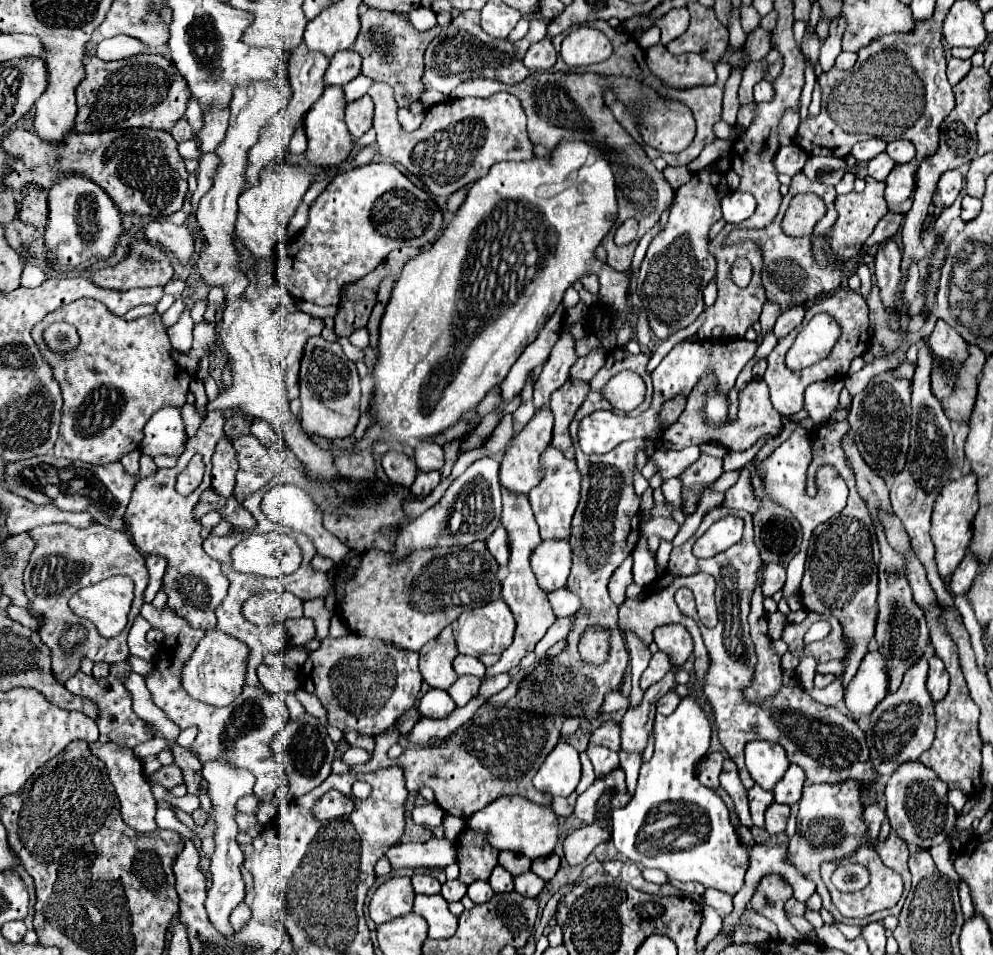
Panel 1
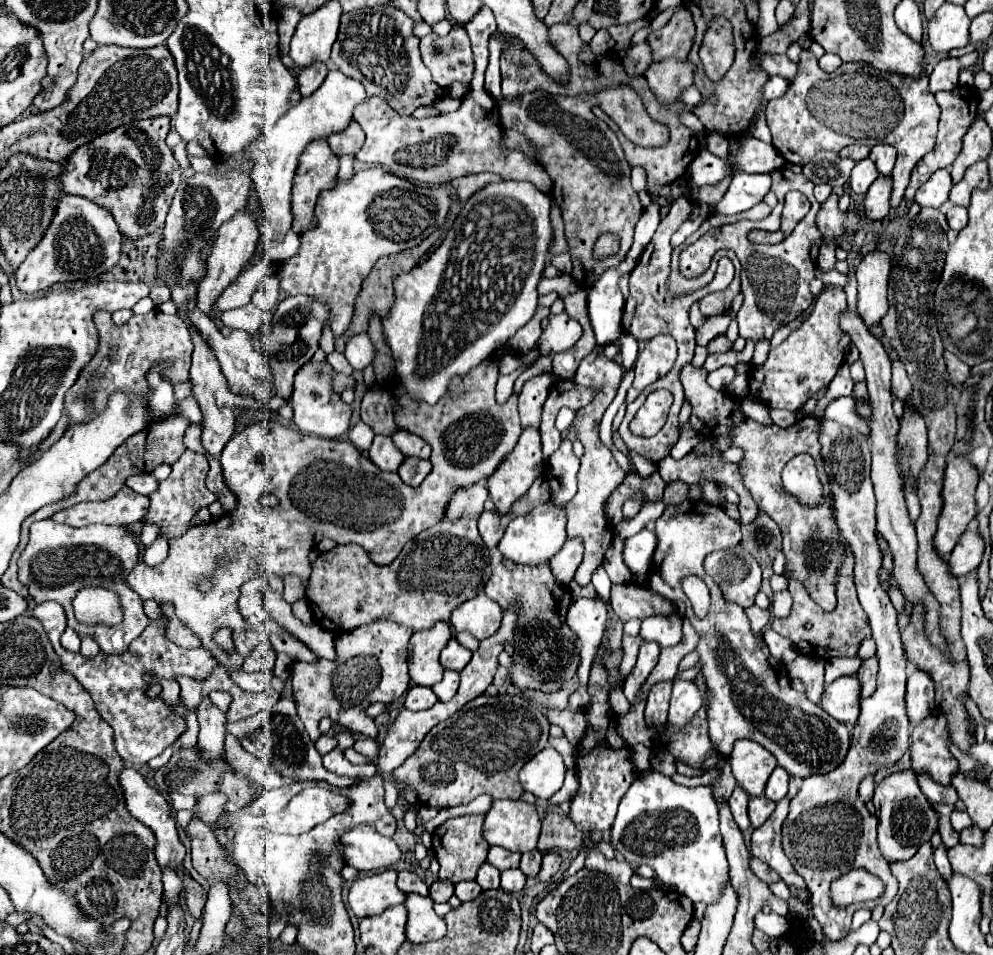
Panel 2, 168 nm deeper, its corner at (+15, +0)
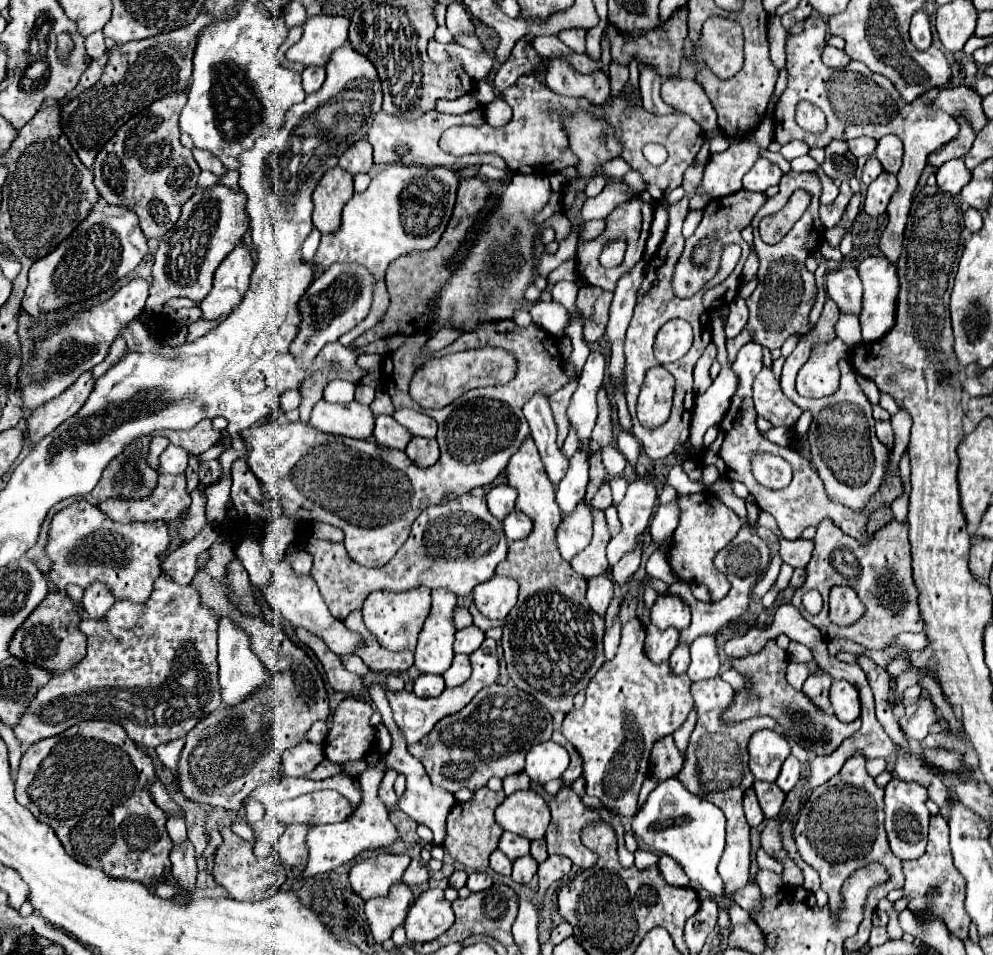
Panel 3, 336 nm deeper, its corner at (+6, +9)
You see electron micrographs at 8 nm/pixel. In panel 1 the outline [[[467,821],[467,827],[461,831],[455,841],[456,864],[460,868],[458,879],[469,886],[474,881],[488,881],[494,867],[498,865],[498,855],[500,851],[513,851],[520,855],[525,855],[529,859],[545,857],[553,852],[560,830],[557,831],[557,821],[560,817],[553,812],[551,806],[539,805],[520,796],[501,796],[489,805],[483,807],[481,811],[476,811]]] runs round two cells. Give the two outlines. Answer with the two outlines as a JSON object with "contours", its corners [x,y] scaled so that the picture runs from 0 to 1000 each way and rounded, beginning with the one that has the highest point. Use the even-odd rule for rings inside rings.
{"contours":[[[[524,834],[502,835],[469,860],[470,865],[477,870],[489,873],[497,889],[517,891],[536,901],[556,893],[564,872],[564,869],[561,870],[561,860],[564,860],[564,855],[557,850],[555,844],[543,843]]],[[[468,866],[460,880],[459,905],[463,909],[461,920],[472,928],[477,923],[491,923],[497,908],[502,906],[501,889],[492,884],[489,873]]]]}

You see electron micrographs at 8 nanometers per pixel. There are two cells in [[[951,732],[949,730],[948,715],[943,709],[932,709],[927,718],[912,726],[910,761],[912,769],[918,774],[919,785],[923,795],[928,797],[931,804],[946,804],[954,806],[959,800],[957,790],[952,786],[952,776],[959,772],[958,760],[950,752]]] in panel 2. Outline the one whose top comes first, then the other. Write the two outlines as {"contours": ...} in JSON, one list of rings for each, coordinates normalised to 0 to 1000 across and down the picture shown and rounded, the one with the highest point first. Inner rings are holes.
{"contours":[[[[939,742],[934,752],[928,753],[923,759],[918,760],[916,797],[918,805],[925,810],[933,810],[939,818],[947,822],[957,822],[959,813],[966,808],[965,796],[957,787],[958,766],[956,764],[955,749],[950,742]]],[[[924,810],[924,818],[930,832],[935,835],[938,842],[961,844],[966,838],[965,829],[959,821],[947,822],[939,818],[939,815],[933,810]]]]}

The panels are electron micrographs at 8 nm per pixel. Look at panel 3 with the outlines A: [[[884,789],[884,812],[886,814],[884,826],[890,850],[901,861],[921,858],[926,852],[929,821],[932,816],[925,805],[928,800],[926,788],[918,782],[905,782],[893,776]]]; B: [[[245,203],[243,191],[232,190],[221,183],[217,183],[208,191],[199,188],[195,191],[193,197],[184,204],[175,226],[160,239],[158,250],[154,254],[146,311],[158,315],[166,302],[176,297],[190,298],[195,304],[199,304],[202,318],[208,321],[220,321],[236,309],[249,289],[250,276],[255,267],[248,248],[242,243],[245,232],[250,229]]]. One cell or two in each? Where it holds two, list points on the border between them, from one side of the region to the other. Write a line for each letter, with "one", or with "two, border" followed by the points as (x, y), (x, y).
A: one
B: two, border (241, 243), (217, 266), (213, 274), (210, 290), (198, 303)

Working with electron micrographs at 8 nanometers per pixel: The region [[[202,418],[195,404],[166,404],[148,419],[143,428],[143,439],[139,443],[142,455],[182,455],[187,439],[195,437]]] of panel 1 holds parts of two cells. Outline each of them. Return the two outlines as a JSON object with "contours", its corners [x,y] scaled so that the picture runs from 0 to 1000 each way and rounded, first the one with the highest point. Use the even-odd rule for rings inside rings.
{"contours":[[[[187,422],[183,425],[183,439],[186,448],[186,454],[189,460],[196,458],[203,442],[202,435],[198,431],[196,423]]],[[[167,423],[149,439],[144,448],[144,460],[140,464],[143,476],[158,479],[160,476],[183,476],[188,463],[183,439],[183,423]]]]}

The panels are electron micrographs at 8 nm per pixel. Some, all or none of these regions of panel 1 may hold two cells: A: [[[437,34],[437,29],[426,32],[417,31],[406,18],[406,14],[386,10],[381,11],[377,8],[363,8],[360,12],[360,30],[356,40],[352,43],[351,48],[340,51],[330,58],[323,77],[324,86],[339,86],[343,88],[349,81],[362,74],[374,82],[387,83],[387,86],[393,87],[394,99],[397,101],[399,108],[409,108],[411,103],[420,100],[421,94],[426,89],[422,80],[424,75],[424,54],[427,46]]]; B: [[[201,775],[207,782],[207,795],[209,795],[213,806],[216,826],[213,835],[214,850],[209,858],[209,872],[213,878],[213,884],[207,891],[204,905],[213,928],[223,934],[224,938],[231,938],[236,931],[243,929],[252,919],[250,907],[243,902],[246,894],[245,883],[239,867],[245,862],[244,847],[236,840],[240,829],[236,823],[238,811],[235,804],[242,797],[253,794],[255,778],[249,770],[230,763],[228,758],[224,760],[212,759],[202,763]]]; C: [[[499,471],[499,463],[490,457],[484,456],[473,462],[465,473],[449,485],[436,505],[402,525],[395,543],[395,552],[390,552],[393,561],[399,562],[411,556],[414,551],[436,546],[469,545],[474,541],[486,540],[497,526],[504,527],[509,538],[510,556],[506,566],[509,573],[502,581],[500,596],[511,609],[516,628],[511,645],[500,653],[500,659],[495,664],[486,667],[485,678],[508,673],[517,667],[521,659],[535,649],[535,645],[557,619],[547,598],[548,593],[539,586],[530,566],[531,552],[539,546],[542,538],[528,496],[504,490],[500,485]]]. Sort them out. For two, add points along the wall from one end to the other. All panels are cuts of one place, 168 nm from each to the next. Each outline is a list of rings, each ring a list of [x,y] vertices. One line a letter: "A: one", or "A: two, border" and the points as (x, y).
A: two, border (350, 48), (359, 56), (360, 73)
B: two, border (242, 902), (229, 916), (229, 922), (236, 930)
C: two, border (503, 489), (501, 491), (500, 524)

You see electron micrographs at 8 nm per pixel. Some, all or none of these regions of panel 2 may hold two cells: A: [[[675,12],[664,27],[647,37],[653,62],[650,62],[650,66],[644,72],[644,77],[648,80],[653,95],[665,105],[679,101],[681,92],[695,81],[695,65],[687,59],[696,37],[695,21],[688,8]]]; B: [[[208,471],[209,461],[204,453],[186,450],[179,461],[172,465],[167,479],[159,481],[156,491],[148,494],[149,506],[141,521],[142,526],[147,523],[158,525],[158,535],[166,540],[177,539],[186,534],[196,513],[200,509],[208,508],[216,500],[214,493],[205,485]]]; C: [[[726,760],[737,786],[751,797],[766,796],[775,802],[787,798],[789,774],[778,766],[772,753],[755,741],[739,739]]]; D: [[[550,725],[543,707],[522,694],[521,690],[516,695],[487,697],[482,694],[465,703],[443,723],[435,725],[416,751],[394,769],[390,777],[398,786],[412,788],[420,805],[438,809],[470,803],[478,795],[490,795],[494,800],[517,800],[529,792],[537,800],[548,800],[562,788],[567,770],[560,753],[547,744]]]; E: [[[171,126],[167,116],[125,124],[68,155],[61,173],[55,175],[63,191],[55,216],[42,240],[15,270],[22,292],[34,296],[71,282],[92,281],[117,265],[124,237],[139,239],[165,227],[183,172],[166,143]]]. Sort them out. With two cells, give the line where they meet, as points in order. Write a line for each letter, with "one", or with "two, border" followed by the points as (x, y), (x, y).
A: two, border (686, 59), (669, 57), (653, 61)
B: one
C: two, border (777, 766), (771, 771), (765, 782), (763, 795)
D: two, border (547, 744), (518, 772), (518, 782), (525, 791)
E: two, border (63, 192), (83, 196), (103, 206), (112, 215), (117, 229), (123, 237)

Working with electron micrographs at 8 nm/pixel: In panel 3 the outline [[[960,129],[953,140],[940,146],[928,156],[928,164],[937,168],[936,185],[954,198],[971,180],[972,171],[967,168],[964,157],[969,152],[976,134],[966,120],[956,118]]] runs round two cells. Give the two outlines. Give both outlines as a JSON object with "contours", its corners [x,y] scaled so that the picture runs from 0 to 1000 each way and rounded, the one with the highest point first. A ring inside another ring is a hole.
{"contours":[[[[963,124],[963,128],[965,128],[967,135],[960,147],[951,151],[951,153],[947,153],[935,163],[935,172],[944,177],[958,166],[971,166],[972,161],[980,153],[983,140],[978,132],[970,124]]],[[[958,166],[943,179],[943,194],[961,207],[978,188],[979,179],[974,176],[971,166]]]]}

